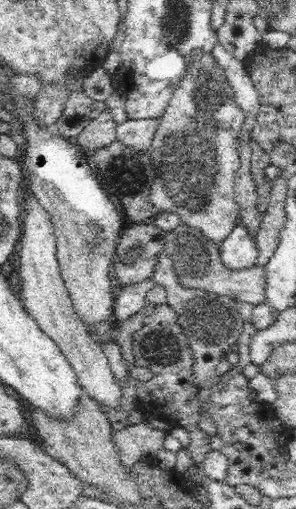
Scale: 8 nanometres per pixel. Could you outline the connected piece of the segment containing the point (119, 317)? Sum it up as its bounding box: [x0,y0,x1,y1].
[113,278,156,325]

